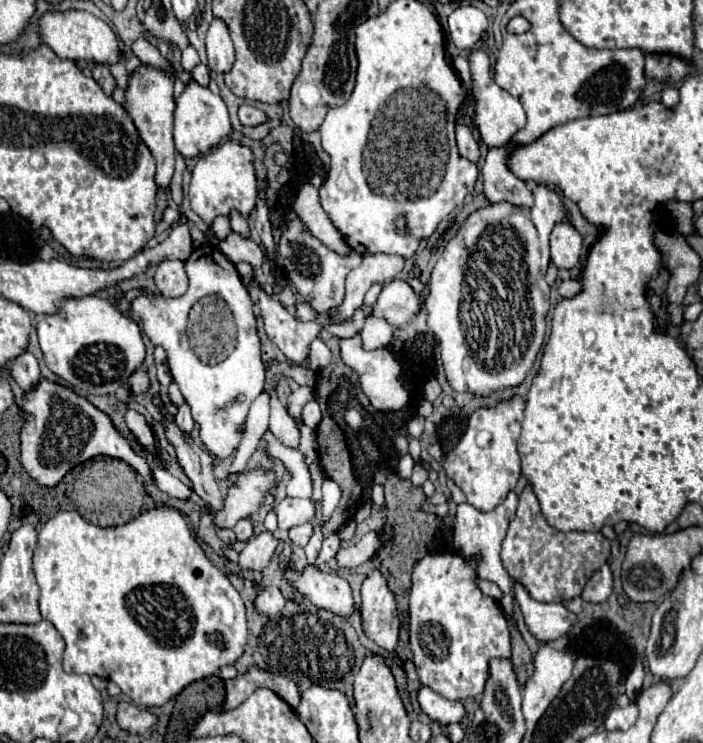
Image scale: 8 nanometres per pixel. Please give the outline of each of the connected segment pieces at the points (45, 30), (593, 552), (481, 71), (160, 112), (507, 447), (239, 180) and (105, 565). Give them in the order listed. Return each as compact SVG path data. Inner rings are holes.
M81 10L49 12L41 18L39 26L41 26L43 42L63 60L75 60L75 62L89 60L95 64L117 64L123 60L115 32L111 30L109 24L105 24L101 18L95 18L93 14Z
M525 486L525 490L519 496L517 516L509 524L507 538L503 540L501 560L507 568L507 572L511 574L511 578L519 580L525 588L529 588L529 594L535 600L539 600L539 602L565 602L565 600L573 600L581 594L581 590L587 584L587 580L591 578L591 574L595 574L595 570L599 570L607 562L609 548L611 548L611 544L601 532L559 532L559 530L551 528L539 510L539 502L537 502L531 486Z
M481 50L471 52L469 64L471 64L471 74L473 74L471 94L475 96L475 118L473 118L475 126L479 128L479 134L487 146L503 146L519 128L525 126L523 106L517 98L513 98L509 92L505 92L493 82L493 78L489 76L489 56L485 52Z
M141 66L135 70L129 78L129 86L125 90L127 96L127 112L133 118L143 142L149 146L155 162L157 162L157 174L155 174L155 184L159 188L167 188L173 176L173 166L175 166L175 146L173 146L173 78L157 72L149 66Z
M513 396L499 400L495 406L475 410L467 420L447 418L439 428L439 438L447 440L455 436L455 444L445 454L445 472L465 492L467 502L479 512L489 512L507 498L521 476L521 464L517 454L517 438L521 432L525 412L525 400Z
M229 140L199 156L189 184L189 200L193 212L197 212L207 226L211 226L219 214L231 216L231 212L239 212L249 218L255 208L255 192L255 164L249 146Z
M157 508L143 512L139 518L113 528L101 528L95 524L89 524L75 512L59 512L53 516L41 530L39 540L33 556L33 570L39 584L39 608L41 616L49 620L59 634L65 640L65 656L63 656L63 670L75 672L75 674L89 674L89 676L101 676L105 680L115 682L125 696L129 696L139 706L163 706L173 696L177 696L185 686L189 686L195 680L215 676L223 666L233 666L237 658L243 654L243 646L247 640L247 622L245 622L245 606L237 590L231 586L227 576L219 572L203 554L201 546L195 538L191 538L191 530L187 528L185 518L175 508Z

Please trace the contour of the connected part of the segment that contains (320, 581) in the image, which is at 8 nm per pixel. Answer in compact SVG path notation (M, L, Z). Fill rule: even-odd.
M307 566L303 574L295 574L293 570L285 570L285 578L303 592L315 606L331 610L339 614L343 620L353 616L355 600L349 582L337 574L327 574L317 570L315 566Z

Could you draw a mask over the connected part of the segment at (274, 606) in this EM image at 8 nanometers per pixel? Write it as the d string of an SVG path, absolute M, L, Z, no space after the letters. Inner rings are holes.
M267 586L267 588L259 590L259 592L257 592L257 596L255 596L255 600L253 600L255 612L265 614L265 616L281 614L283 604L285 604L285 598L281 596L279 588L275 588L275 586Z

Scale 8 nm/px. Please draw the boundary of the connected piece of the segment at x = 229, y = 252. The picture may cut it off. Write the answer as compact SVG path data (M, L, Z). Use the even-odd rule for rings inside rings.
M231 232L227 240L219 242L217 246L233 264L237 262L249 262L251 266L259 268L265 262L265 254L263 250L253 242L253 240L245 240L239 234Z

